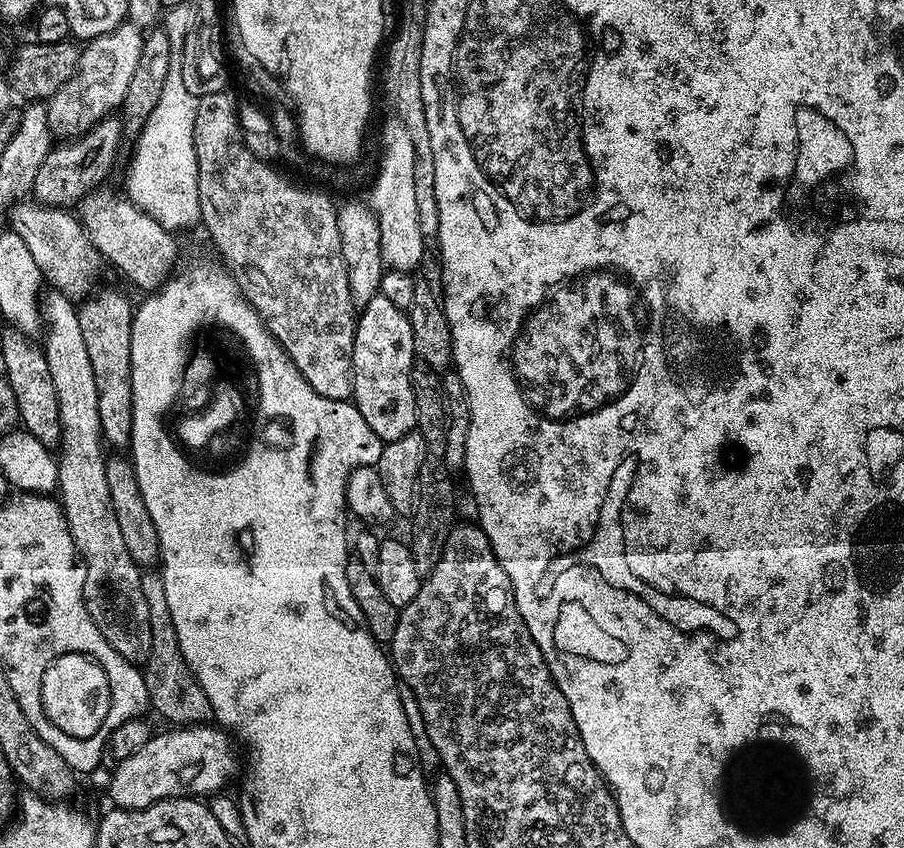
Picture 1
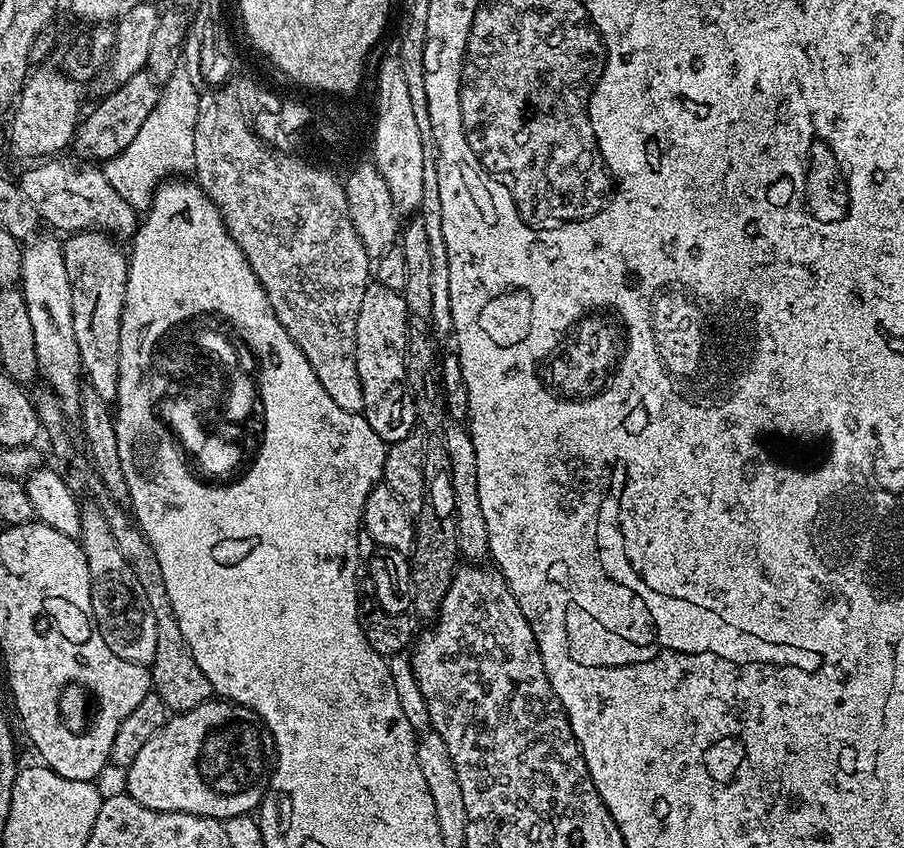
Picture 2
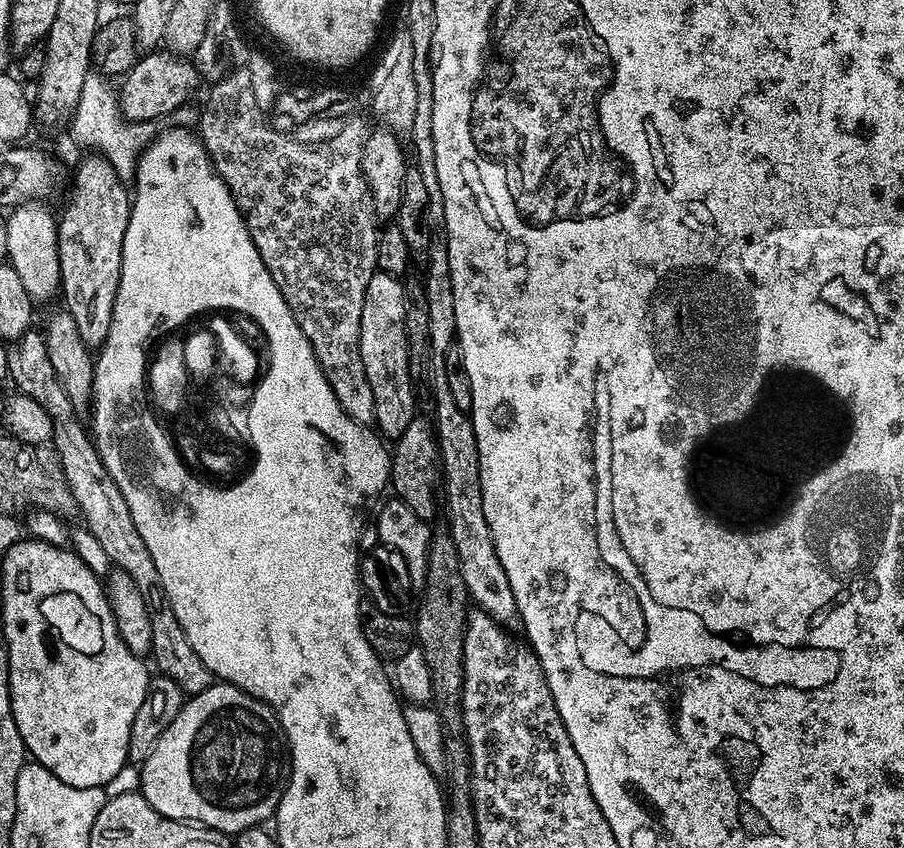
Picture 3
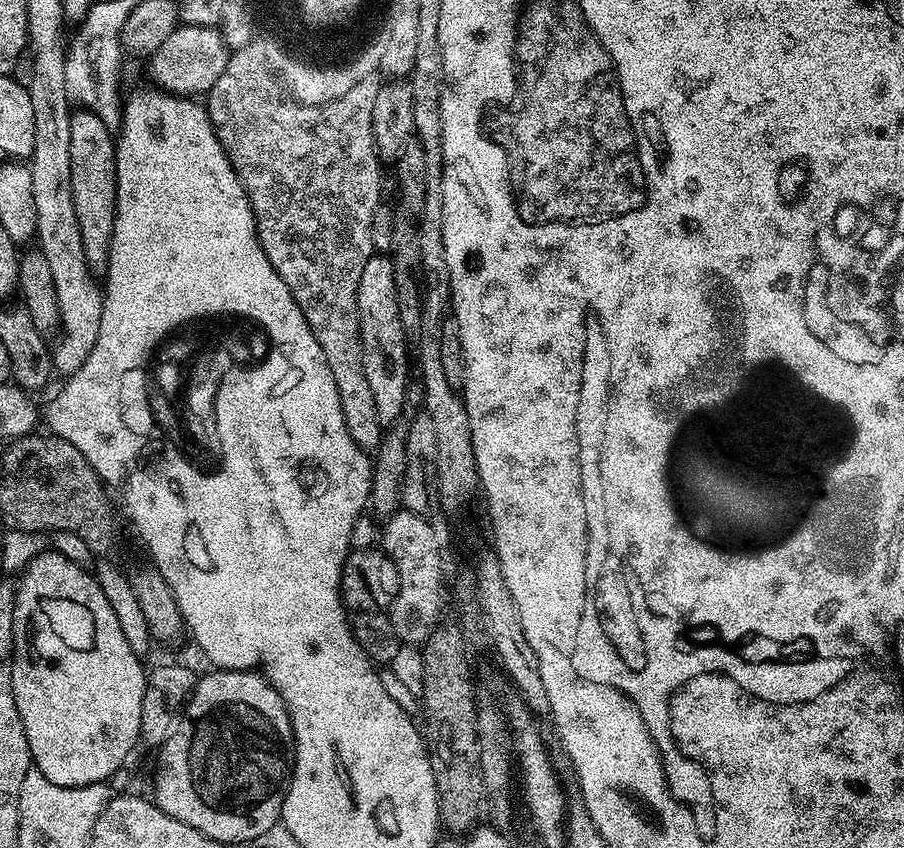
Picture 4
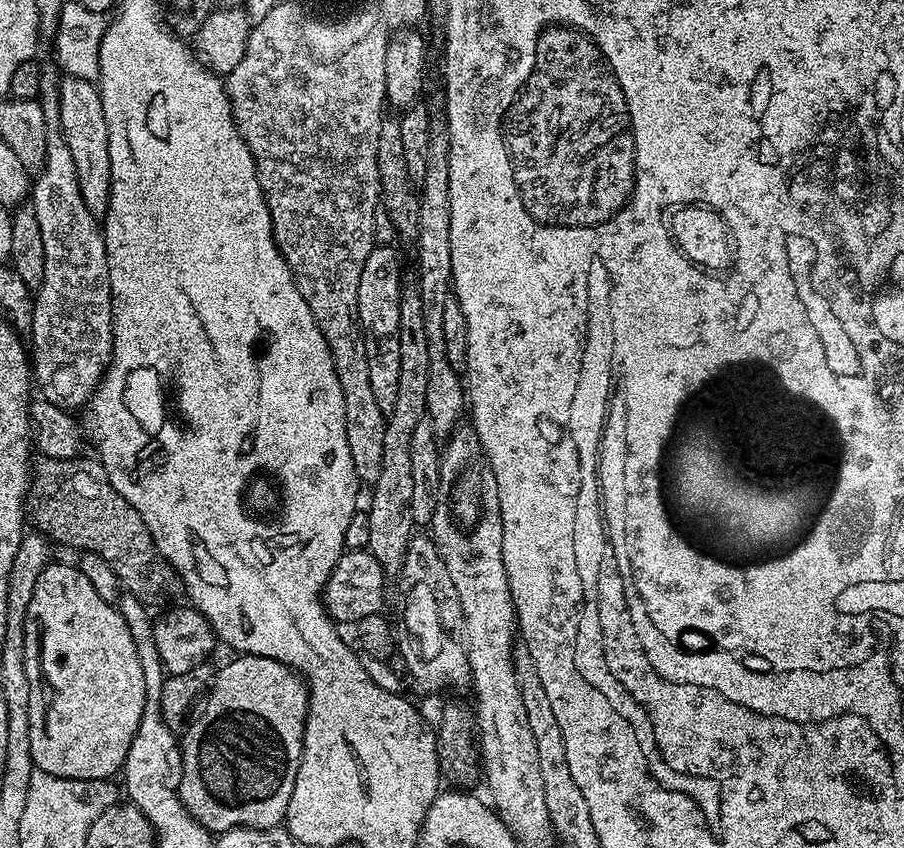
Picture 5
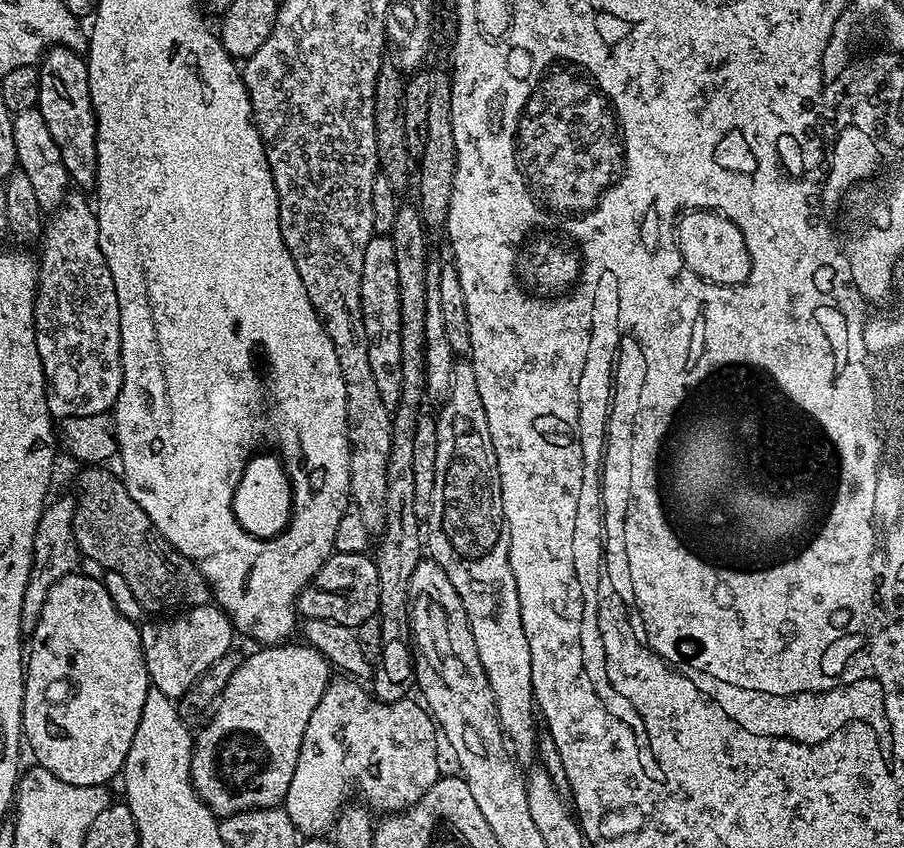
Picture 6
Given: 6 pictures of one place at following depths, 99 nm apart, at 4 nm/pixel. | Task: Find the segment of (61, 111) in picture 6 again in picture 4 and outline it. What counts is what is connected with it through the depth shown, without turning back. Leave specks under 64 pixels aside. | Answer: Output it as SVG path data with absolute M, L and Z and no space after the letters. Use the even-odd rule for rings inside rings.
M87 110L73 111L70 118L70 190L86 262L93 269L103 269L116 221L116 142L113 129Z

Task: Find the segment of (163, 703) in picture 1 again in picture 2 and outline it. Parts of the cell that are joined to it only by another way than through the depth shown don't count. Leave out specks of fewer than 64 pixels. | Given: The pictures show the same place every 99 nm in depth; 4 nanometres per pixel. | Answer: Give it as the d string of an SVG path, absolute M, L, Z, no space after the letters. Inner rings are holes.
M112 506L112 509L107 509L110 534L114 534L114 542L118 542L118 550L122 550L122 558L126 558L126 562L130 562L138 582L142 582L142 590L146 593L146 599L150 601L150 606L154 610L154 622L158 626L158 647L154 649L154 662L150 665L152 687L158 694L158 698L162 698L162 702L166 702L169 713L194 710L196 706L202 706L202 702L213 699L214 693L210 686L210 678L206 678L206 674L202 674L198 662L194 662L194 654L190 650L190 646L186 646L186 638L182 638L182 630L178 630L178 618L174 618L174 610L170 606L170 594L166 594L166 582L162 578L162 566L158 566L158 554L154 554L154 550L147 538L144 537L144 531L140 529L139 524L134 522L133 517L125 509L124 513L120 508L123 507Z

